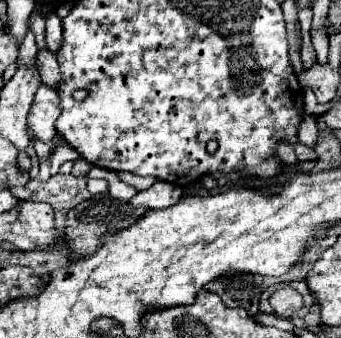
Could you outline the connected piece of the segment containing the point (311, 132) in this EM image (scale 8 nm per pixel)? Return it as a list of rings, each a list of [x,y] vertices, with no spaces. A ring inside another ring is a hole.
[[[304,115],[300,127],[298,127],[298,137],[300,137],[300,143],[304,143],[306,147],[314,149],[316,143],[318,143],[318,127],[316,127],[316,119],[310,117],[310,115]]]

